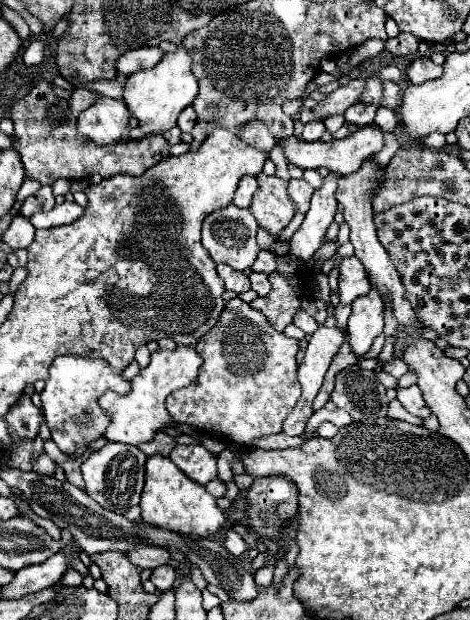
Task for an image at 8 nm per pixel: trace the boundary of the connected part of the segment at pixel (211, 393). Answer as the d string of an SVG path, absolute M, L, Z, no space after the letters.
M235 297L225 303L219 323L205 337L199 339L197 349L203 355L203 365L199 369L195 383L191 383L185 389L173 391L165 403L173 421L187 423L195 429L223 437L241 447L251 447L253 441L259 437L281 433L283 421L287 419L289 411L293 411L297 399L301 397L301 387L297 383L297 361L295 361L299 341L289 339L283 333L275 331L273 325L265 319L265 315L261 315L261 311L253 309L249 303L243 303L239 297Z

